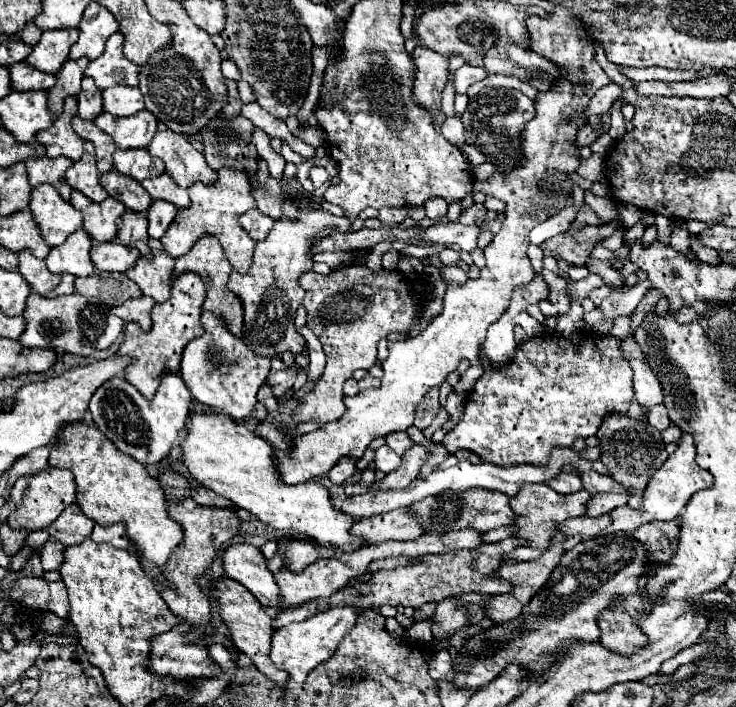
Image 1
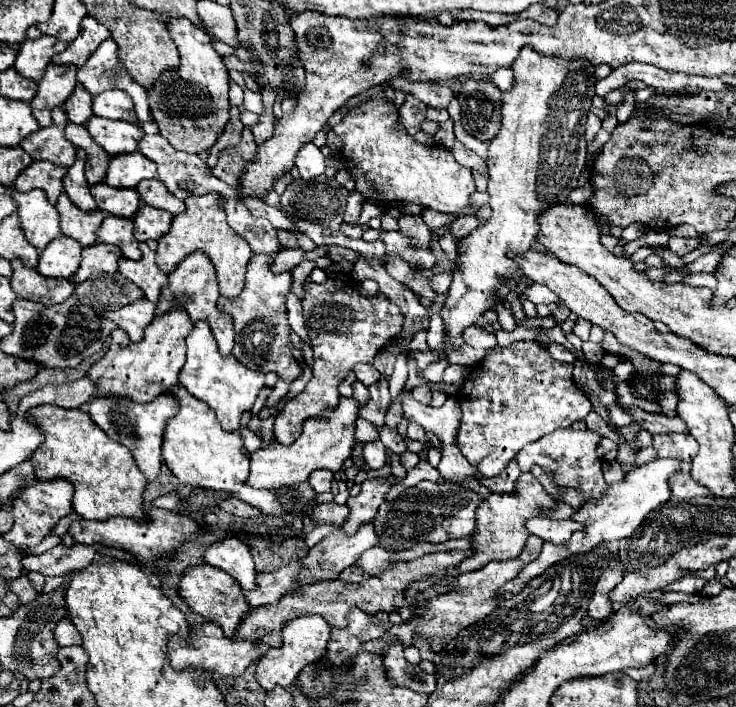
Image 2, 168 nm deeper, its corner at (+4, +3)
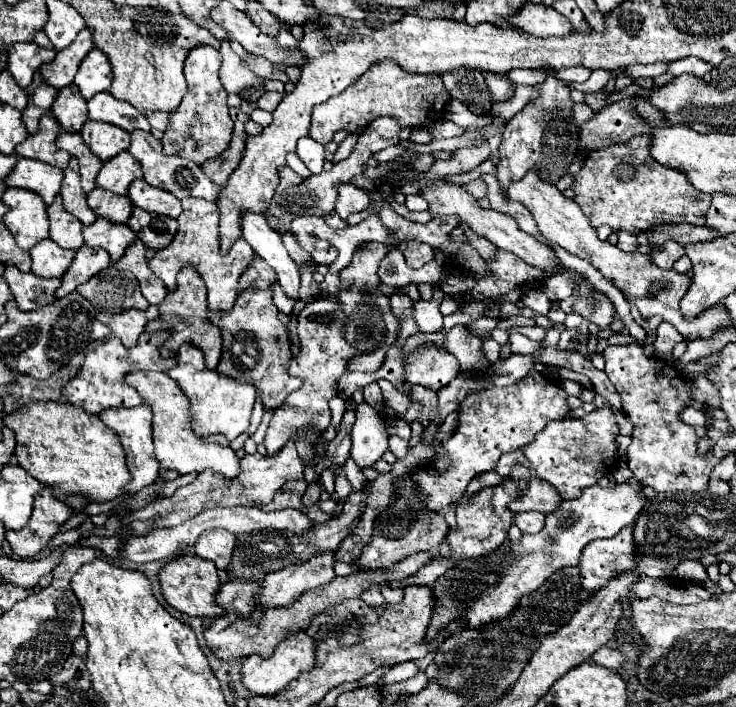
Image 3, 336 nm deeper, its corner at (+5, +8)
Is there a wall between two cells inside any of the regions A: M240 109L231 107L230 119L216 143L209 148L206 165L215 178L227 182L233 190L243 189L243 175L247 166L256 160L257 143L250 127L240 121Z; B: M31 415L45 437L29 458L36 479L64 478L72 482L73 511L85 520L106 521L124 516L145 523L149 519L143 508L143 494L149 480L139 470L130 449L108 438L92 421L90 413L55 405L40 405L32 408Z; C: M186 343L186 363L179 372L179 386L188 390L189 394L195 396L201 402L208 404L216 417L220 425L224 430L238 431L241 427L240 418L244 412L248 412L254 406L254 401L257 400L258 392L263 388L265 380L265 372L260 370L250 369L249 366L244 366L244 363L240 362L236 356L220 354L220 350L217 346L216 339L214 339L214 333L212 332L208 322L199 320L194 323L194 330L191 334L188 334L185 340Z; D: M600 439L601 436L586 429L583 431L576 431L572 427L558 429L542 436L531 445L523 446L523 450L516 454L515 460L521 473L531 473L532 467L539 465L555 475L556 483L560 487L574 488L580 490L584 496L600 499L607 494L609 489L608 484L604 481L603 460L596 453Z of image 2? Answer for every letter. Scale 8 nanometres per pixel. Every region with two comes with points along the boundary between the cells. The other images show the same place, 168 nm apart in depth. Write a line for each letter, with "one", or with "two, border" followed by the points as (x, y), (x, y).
A: two, border (245, 127), (241, 131), (239, 141), (225, 147), (217, 155), (216, 161), (211, 168)
B: one
C: one
D: one

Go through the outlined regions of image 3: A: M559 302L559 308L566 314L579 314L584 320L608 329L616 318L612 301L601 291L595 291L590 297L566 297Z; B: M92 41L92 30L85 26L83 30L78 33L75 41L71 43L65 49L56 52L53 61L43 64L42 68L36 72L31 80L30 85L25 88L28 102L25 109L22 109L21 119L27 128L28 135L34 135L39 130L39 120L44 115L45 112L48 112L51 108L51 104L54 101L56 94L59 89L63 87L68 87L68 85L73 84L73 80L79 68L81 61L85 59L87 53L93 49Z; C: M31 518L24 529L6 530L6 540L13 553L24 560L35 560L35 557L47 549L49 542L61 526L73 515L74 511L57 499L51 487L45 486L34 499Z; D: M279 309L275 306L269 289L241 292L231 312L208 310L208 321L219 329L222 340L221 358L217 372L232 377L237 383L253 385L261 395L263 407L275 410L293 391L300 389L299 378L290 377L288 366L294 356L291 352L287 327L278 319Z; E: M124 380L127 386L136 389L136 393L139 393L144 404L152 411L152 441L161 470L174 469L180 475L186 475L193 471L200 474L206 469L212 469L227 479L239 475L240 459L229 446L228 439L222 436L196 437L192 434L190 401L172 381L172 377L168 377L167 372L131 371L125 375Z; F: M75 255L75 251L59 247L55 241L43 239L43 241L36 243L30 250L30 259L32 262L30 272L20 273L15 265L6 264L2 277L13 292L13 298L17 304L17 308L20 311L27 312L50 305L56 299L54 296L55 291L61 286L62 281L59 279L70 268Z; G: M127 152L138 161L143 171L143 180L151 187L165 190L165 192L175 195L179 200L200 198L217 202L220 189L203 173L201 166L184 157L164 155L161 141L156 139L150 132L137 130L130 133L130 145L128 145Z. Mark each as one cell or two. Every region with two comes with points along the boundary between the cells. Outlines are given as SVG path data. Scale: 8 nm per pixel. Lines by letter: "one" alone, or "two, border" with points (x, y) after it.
A: one
B: two, border (39, 71), (40, 79), (45, 84), (58, 89)
C: one
D: one
E: one
F: two, border (30, 272), (32, 271), (37, 276), (47, 279), (58, 279)
G: one

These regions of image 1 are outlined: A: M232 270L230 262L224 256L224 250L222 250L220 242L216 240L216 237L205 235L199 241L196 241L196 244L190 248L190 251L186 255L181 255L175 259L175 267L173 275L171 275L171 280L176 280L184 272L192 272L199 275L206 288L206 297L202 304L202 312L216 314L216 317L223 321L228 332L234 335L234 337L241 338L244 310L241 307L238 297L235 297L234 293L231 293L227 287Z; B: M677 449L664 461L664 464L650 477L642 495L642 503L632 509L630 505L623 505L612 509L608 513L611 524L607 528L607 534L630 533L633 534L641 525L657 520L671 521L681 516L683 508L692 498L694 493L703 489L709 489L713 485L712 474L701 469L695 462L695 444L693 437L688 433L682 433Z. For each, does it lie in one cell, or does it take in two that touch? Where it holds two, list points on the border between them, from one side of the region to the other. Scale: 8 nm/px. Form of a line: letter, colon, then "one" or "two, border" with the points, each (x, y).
A: one
B: one

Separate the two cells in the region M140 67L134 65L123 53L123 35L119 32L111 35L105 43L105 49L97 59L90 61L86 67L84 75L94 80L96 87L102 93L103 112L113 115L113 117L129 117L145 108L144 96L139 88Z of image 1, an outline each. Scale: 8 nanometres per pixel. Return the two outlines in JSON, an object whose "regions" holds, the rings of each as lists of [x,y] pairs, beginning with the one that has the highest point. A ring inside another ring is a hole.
{"regions":[[[[116,32],[106,41],[102,55],[90,61],[84,75],[94,80],[99,91],[116,85],[139,88],[140,69],[124,56],[123,35]]],[[[116,85],[101,91],[103,112],[113,117],[129,117],[145,108],[144,96],[140,88]]]]}

